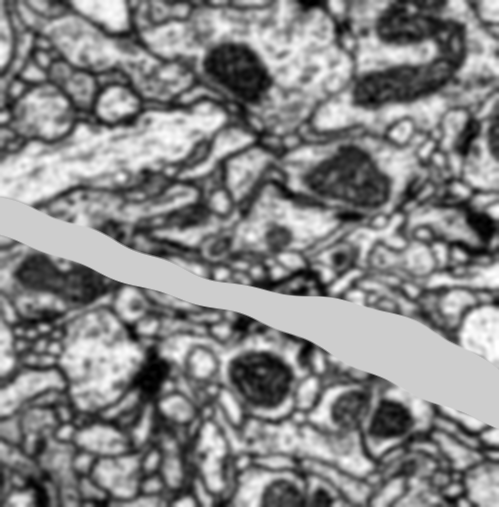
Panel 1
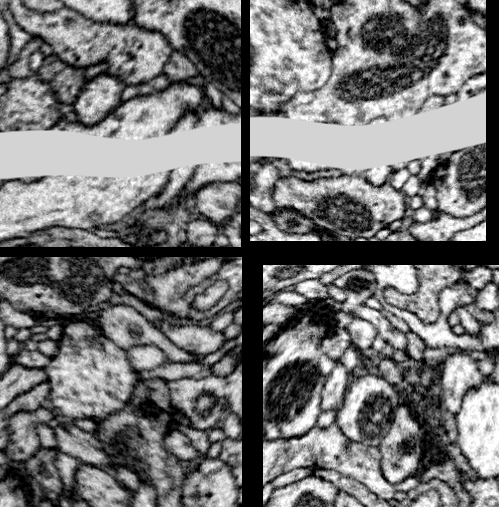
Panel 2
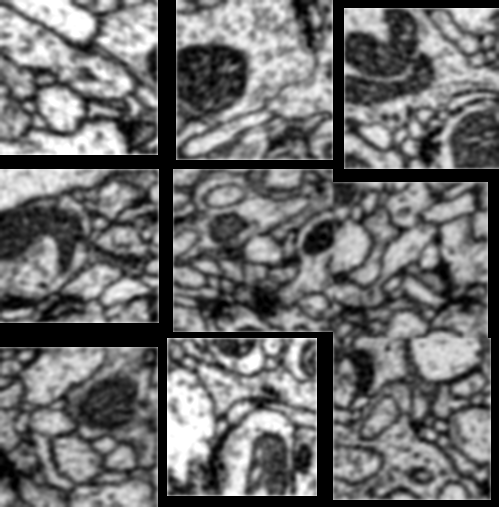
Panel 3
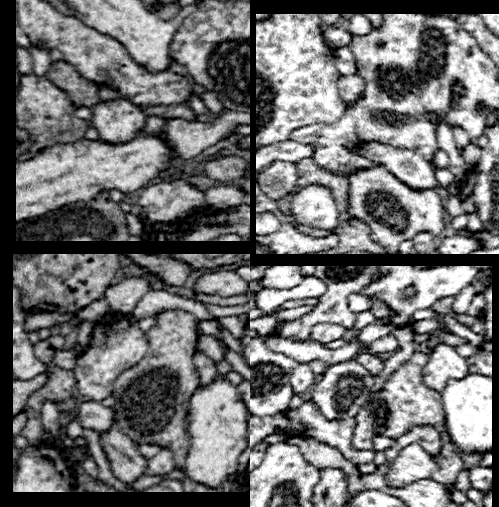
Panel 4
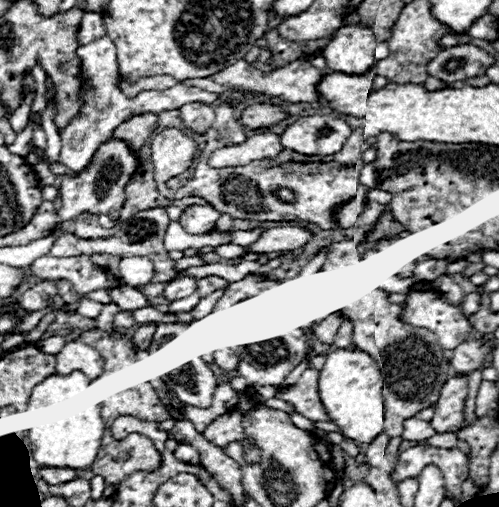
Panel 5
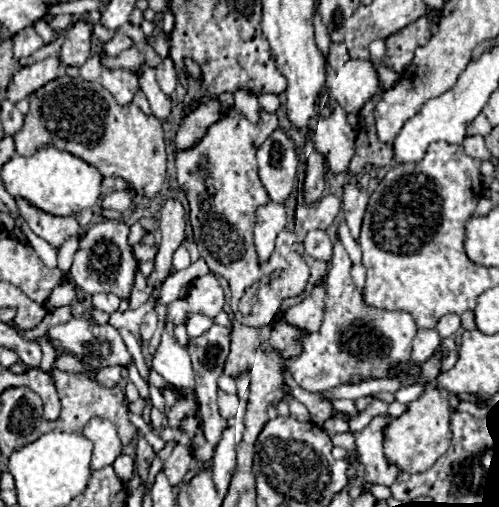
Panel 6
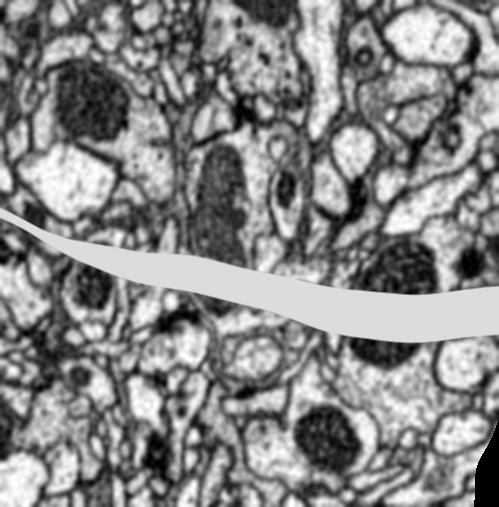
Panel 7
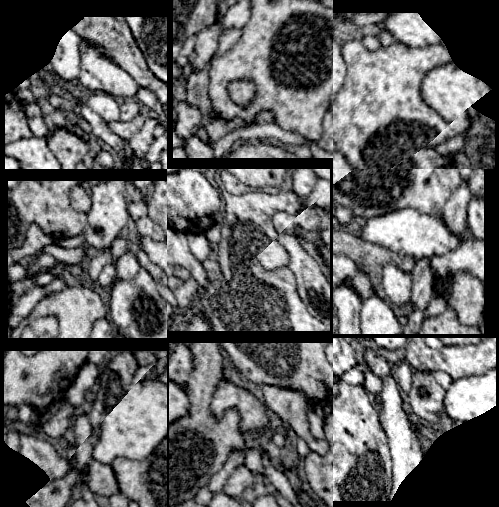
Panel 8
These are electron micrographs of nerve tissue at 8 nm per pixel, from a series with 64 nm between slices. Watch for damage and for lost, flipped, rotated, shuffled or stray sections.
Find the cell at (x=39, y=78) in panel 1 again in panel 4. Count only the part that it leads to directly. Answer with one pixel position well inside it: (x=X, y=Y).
(x=24, y=59)

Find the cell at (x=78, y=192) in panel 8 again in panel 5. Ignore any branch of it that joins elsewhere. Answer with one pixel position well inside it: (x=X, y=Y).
(x=142, y=338)

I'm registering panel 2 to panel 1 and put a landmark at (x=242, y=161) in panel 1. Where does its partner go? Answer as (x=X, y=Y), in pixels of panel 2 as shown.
(x=223, y=190)

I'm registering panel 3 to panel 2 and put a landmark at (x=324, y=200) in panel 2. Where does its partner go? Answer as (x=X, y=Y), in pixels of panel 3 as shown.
(x=321, y=138)

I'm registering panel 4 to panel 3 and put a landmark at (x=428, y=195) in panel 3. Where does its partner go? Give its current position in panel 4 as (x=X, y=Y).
(x=488, y=236)

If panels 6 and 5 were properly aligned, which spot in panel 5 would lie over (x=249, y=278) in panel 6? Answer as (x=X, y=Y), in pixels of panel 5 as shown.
(x=205, y=173)

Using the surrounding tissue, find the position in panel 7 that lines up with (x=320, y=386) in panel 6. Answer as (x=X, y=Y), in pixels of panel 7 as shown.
(x=277, y=475)

